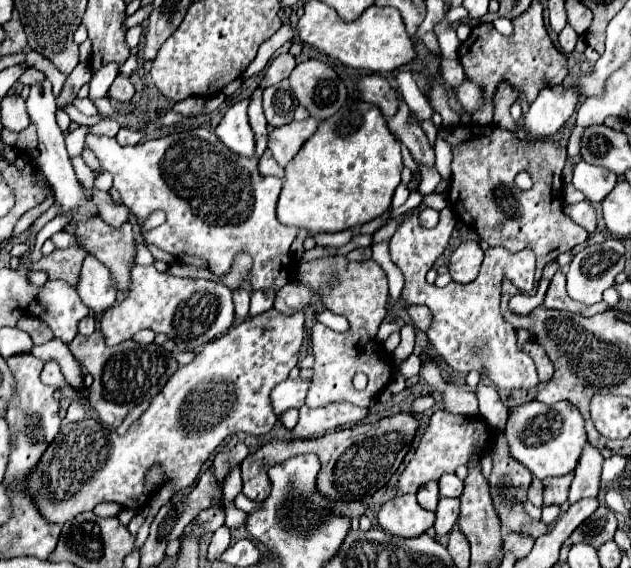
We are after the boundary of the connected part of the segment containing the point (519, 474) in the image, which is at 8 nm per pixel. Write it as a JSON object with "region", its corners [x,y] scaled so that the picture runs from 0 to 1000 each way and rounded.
{"region":[[[788,764],[781,785],[778,785],[778,806],[781,806],[781,831],[778,831],[778,842],[773,843],[775,856],[788,866],[778,870],[781,877],[781,891],[794,912],[794,923],[803,926],[807,933],[816,933],[816,937],[826,937],[826,940],[838,940],[845,947],[854,947],[861,940],[867,940],[867,923],[861,923],[857,915],[845,915],[842,908],[835,908],[826,894],[826,884],[829,877],[835,873],[835,859],[845,845],[842,831],[832,827],[835,820],[829,820],[826,813],[819,813],[810,799],[807,799],[807,785],[800,778],[800,768],[797,764]]]}

